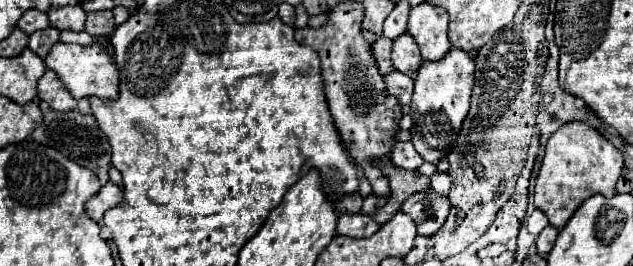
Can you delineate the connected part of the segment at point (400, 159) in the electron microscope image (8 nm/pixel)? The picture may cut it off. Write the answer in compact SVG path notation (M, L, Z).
M396 142L396 144L392 146L388 158L390 158L390 162L392 162L394 166L404 168L404 170L416 170L416 168L424 162L410 142Z

